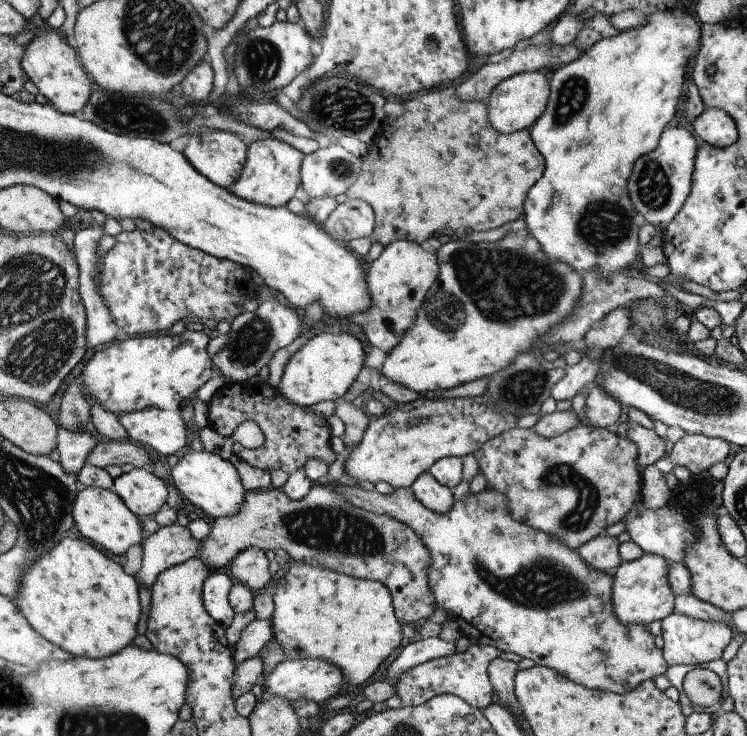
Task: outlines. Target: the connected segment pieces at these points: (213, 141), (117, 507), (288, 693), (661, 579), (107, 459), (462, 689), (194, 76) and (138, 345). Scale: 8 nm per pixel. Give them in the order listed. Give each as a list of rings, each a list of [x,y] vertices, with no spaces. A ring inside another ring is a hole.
[[[220,129],[202,130],[194,132],[190,136],[190,141],[186,144],[183,153],[191,161],[200,174],[203,174],[210,182],[216,186],[229,189],[242,174],[246,164],[247,145],[236,133],[223,131]]]
[[[94,486],[78,490],[72,514],[75,515],[76,528],[80,534],[112,554],[126,554],[130,546],[142,543],[142,524],[138,515],[134,516],[134,512],[128,510],[127,503],[114,490]]]
[[[287,658],[284,662],[280,662],[270,674],[264,676],[264,682],[261,682],[260,679],[259,683],[272,696],[282,696],[282,698],[290,701],[306,698],[323,705],[327,700],[340,694],[340,690],[345,682],[346,680],[344,680],[344,674],[342,674],[340,666],[336,666],[332,662],[326,662],[324,658]]]
[[[644,553],[639,559],[622,561],[612,573],[612,606],[618,622],[628,625],[652,624],[673,612],[675,596],[668,582],[670,560],[658,554]]]
[[[100,439],[99,443],[94,446],[94,450],[90,452],[90,456],[86,459],[86,463],[100,468],[116,465],[123,466],[124,464],[132,464],[132,466],[148,469],[152,468],[149,449],[131,442],[110,441],[104,442]]]
[[[474,644],[464,652],[428,660],[400,674],[394,684],[394,694],[400,697],[402,707],[418,706],[428,702],[436,694],[450,693],[468,702],[472,708],[485,709],[492,704],[495,691],[488,676],[488,666],[503,653],[506,652],[490,645]]]
[[[204,58],[194,66],[194,70],[180,82],[184,96],[192,103],[204,103],[211,96],[214,71]]]
[[[186,329],[178,335],[154,334],[154,336],[142,336],[141,338],[128,337],[120,342],[112,343],[109,348],[96,352],[90,358],[79,380],[83,384],[89,400],[98,402],[100,406],[104,406],[104,410],[114,412],[116,415],[150,407],[169,411],[181,409],[180,404],[187,398],[194,399],[198,390],[204,387],[214,375],[212,359],[207,352],[212,344],[212,339],[205,330]]]

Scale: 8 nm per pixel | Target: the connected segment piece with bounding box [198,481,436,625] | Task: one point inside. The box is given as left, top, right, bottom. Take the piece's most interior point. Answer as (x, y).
(323, 529)

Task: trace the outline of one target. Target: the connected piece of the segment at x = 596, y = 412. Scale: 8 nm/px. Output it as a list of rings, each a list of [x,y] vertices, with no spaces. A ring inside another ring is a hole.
[[[596,383],[586,398],[584,416],[582,424],[588,424],[596,428],[614,428],[619,424],[618,418],[624,411],[622,404],[614,400],[610,394],[602,390],[602,386]]]

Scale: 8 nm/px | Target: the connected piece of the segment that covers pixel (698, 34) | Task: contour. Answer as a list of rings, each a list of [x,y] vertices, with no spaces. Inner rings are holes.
[[[682,6],[682,9],[679,15],[675,15],[676,9],[656,10],[656,12],[652,12],[652,14],[647,16],[648,21],[645,25],[619,32],[616,36],[596,42],[590,50],[582,52],[580,58],[563,65],[552,74],[549,82],[550,98],[546,110],[530,128],[531,137],[536,148],[546,158],[546,170],[544,170],[544,176],[527,192],[522,216],[526,222],[526,232],[539,242],[540,248],[544,250],[544,254],[548,254],[550,260],[564,262],[564,264],[572,266],[572,270],[582,274],[598,270],[598,276],[602,276],[602,278],[612,278],[614,274],[620,272],[628,271],[629,273],[635,273],[641,266],[640,252],[642,245],[638,242],[640,226],[634,224],[634,218],[638,216],[638,211],[634,210],[634,206],[632,206],[632,202],[628,198],[628,190],[626,188],[628,188],[628,178],[632,174],[634,162],[640,156],[648,154],[650,150],[656,150],[658,140],[660,140],[666,124],[674,118],[685,92],[683,86],[686,68],[691,58],[696,58],[698,50],[700,50],[700,40],[702,40],[702,30],[700,28],[702,28],[702,22],[696,21],[694,8]]]

